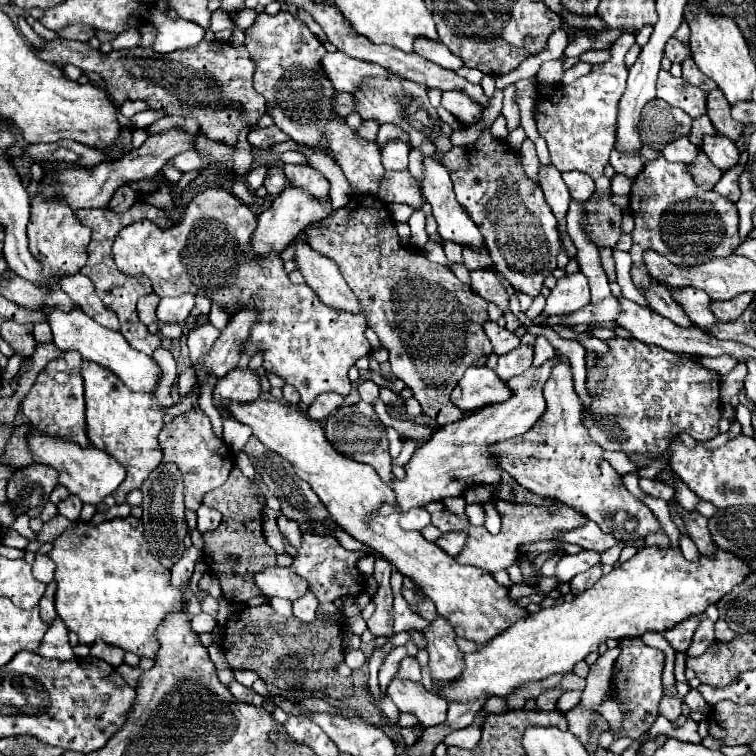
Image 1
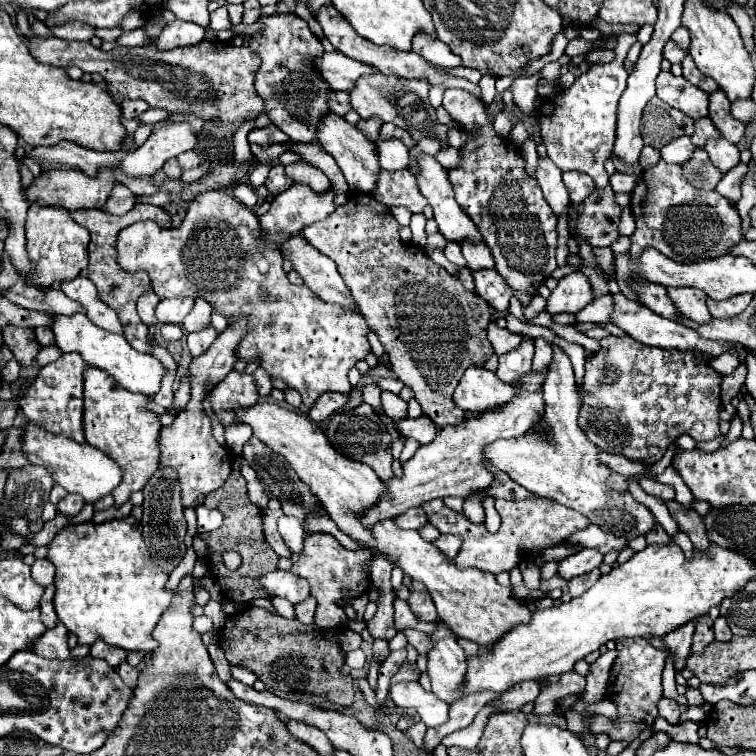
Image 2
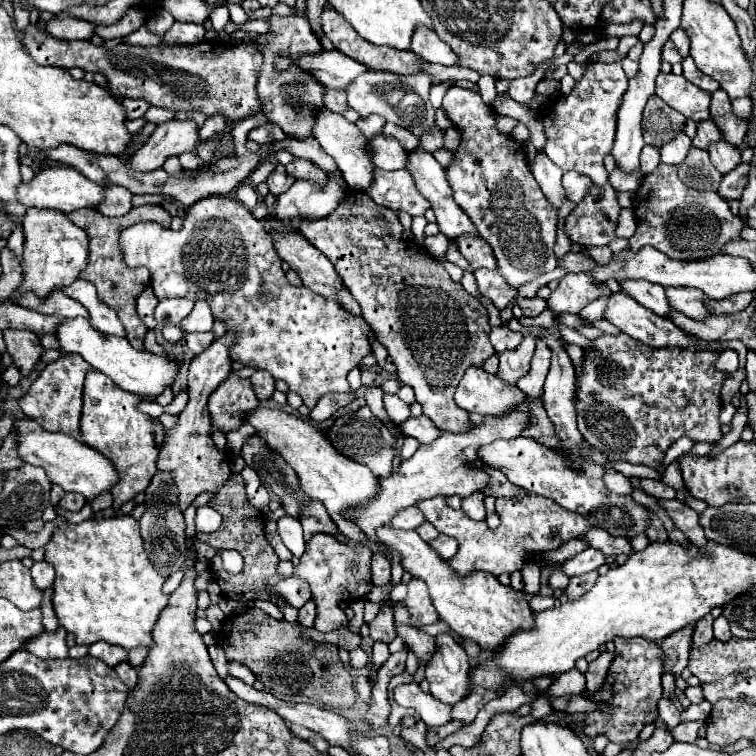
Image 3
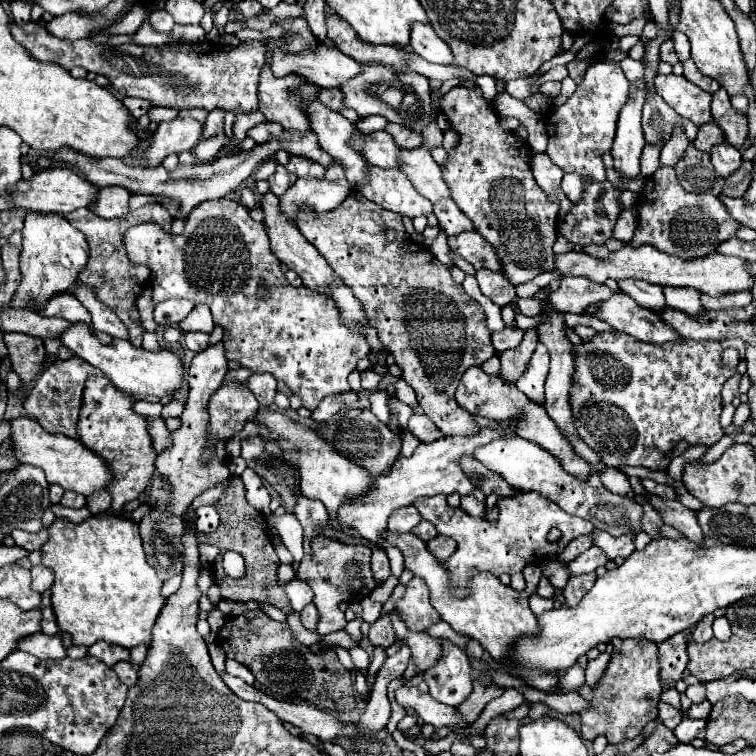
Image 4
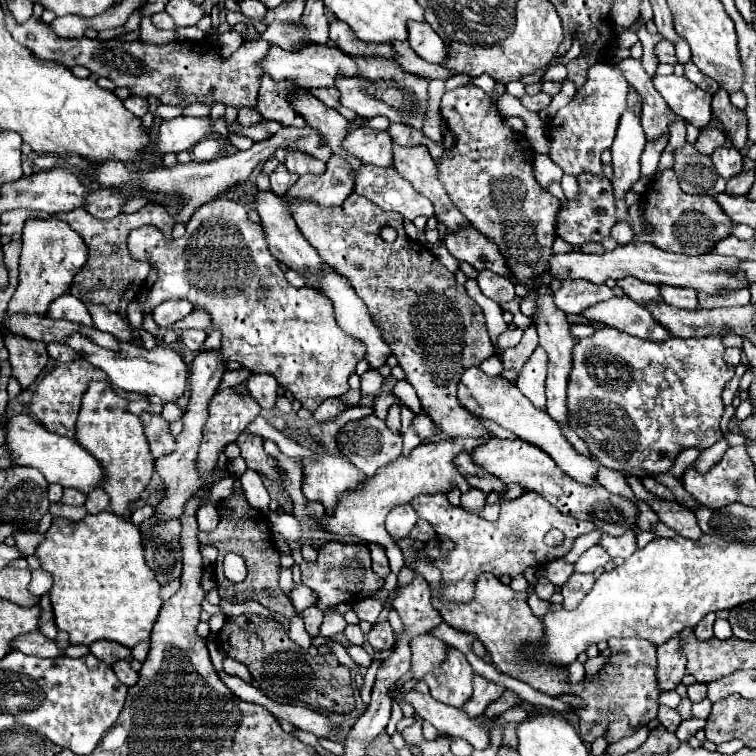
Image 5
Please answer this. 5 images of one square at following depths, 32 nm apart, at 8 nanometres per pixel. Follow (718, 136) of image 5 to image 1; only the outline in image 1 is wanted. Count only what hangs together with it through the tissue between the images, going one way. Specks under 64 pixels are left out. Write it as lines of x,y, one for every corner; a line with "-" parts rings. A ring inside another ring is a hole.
700,116
700,118
694,120
694,126
692,126
692,132
690,132
688,138
690,138
692,144
700,146
702,140
704,140
704,136
714,136
714,134
718,134
718,132
716,132
716,128
712,126
710,118
708,118
708,116

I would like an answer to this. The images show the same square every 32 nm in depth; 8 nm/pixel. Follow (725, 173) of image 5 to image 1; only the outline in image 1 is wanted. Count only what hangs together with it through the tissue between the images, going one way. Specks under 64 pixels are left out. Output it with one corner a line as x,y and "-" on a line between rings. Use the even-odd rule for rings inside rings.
720,134
718,136
706,136
704,144
702,144
702,150
708,154
712,164
716,168
720,168
722,172
736,166
738,158
740,158
740,152
738,152
736,144
728,138
720,136

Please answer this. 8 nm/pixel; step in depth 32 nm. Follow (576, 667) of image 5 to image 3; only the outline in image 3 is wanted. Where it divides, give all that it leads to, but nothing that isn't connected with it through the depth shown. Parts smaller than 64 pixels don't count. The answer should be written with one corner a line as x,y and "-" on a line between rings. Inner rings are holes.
572,668
556,678
556,682
544,690
544,696
566,696
566,694
582,694
584,690
584,674
578,668

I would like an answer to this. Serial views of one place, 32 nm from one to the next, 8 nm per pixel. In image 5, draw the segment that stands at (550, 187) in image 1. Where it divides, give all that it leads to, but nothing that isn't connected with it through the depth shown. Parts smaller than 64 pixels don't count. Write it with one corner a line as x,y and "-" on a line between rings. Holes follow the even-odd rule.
536,154
536,158
534,158
534,176
536,176
536,180
540,180
540,184
544,188
548,188
548,184
554,182
554,180
560,182
562,174
564,172
548,156

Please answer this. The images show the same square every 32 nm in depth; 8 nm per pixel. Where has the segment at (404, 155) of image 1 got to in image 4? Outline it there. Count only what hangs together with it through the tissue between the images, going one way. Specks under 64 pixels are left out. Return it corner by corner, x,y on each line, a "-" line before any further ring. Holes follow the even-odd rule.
356,132
356,150
372,166
398,168
398,144
388,136
388,132

